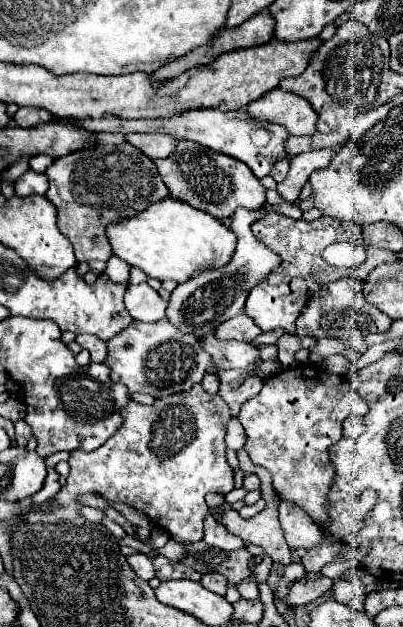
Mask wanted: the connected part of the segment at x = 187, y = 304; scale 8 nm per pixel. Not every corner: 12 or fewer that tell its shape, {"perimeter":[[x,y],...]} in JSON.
{"perimeter":[[238,209],[232,261],[172,291],[166,315],[204,337],[244,309],[250,289],[280,263]]}

